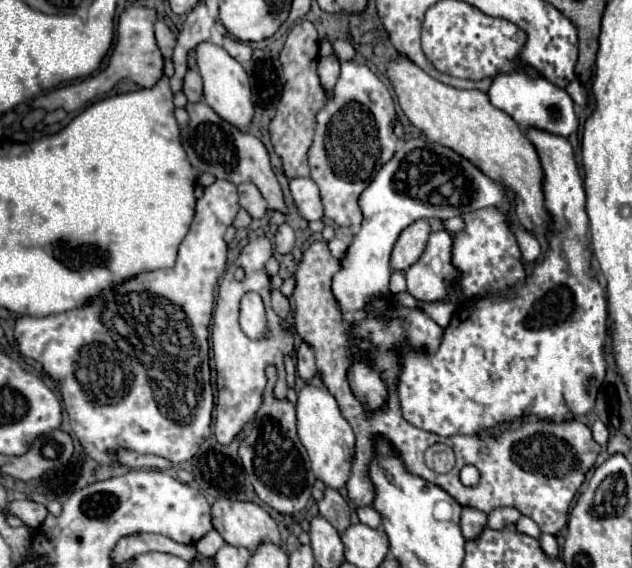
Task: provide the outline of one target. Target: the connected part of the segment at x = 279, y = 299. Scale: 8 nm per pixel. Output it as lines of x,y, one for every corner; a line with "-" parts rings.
271,291
271,307
277,313
279,319
285,319
291,313
291,303
287,297
283,297
279,291

